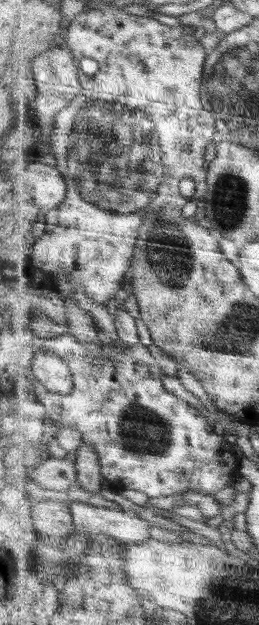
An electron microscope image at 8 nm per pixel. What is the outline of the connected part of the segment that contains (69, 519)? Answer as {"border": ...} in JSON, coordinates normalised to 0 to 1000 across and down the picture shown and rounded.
{"border":[[[151,798],[120,805],[135,843],[166,854],[255,858],[293,851],[290,827],[251,802]]]}

